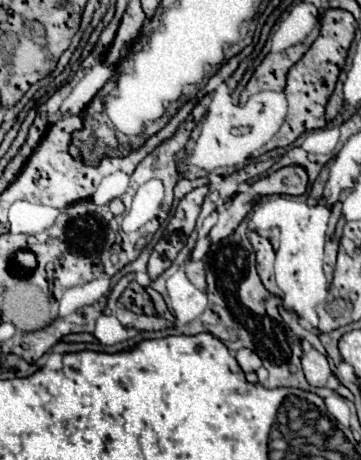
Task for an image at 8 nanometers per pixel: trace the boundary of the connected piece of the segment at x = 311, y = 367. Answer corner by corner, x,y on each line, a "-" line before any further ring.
312,348
308,354
302,356
302,370
304,370
306,380
308,380
312,386
326,386
326,380
328,380
328,376
332,374
326,356
320,354
320,352
314,350
314,348

